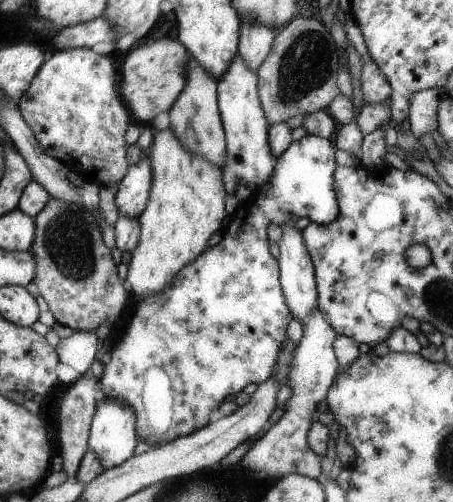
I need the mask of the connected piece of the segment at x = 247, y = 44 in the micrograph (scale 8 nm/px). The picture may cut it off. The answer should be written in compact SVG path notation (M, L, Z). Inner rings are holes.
M242 21L237 53L245 59L245 63L250 69L257 71L268 55L273 39L274 29L262 25L262 23Z

